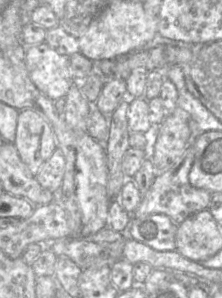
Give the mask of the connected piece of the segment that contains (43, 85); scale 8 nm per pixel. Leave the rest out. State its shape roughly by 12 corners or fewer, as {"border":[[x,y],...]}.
{"border":[[45,41],[26,47],[33,84],[52,101],[75,83],[69,56]]}

